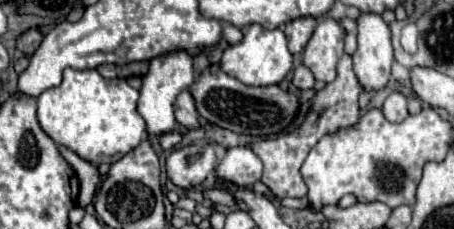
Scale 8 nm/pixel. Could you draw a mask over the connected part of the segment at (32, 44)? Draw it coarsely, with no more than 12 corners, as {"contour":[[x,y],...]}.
{"contour":[[29,29],[17,39],[17,49],[33,55],[43,35]]}

